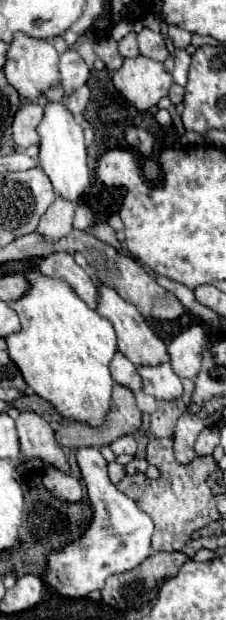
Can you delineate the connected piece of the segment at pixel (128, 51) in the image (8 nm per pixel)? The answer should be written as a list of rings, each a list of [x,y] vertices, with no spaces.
[[[132,31],[130,35],[126,35],[126,37],[118,43],[118,49],[120,49],[120,55],[122,55],[122,57],[138,57],[140,51],[138,51],[138,43],[136,43],[136,33]]]

